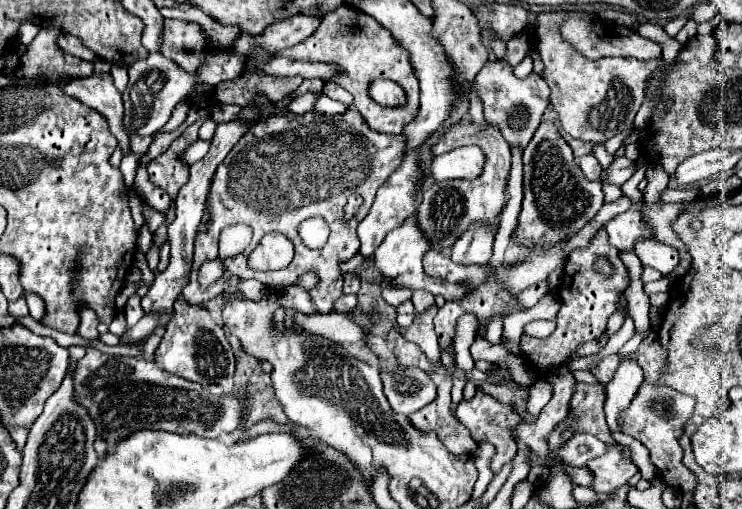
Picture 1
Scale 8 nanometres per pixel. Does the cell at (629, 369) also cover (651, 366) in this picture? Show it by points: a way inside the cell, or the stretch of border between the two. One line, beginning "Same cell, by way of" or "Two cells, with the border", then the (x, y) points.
Two cells, with the border (621, 432), (619, 417), (630, 406), (630, 402), (636, 397), (636, 392), (643, 382), (642, 369), (633, 357)

